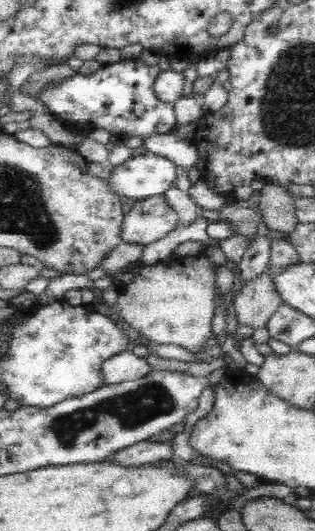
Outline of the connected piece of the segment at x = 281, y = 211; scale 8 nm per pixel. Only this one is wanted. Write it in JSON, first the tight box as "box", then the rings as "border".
{"box":[258,182,296,237],"border":[[[275,182],[266,183],[261,189],[258,201],[264,224],[275,233],[288,237],[296,228],[294,199],[286,192],[286,188]]]}

